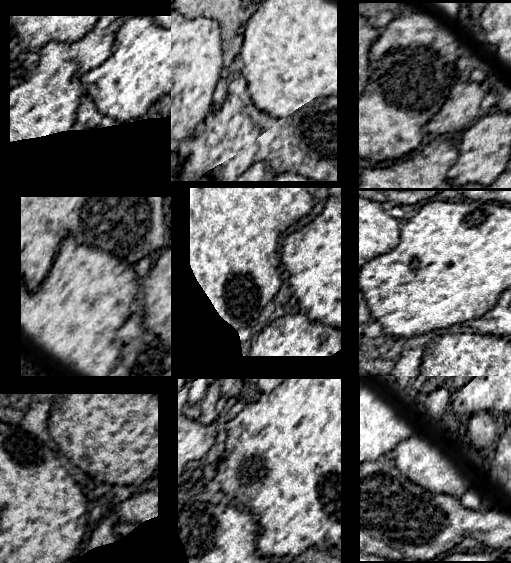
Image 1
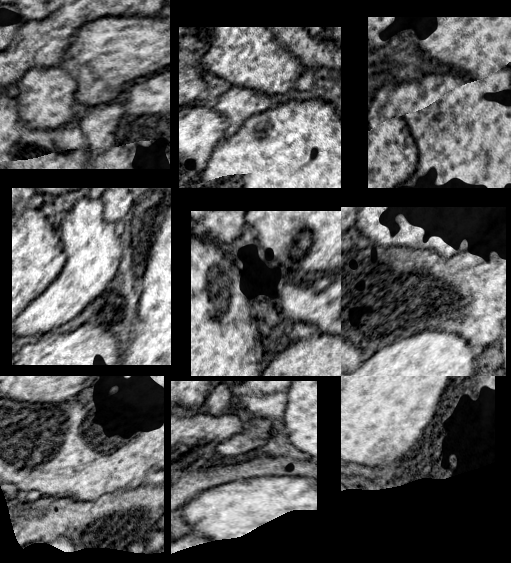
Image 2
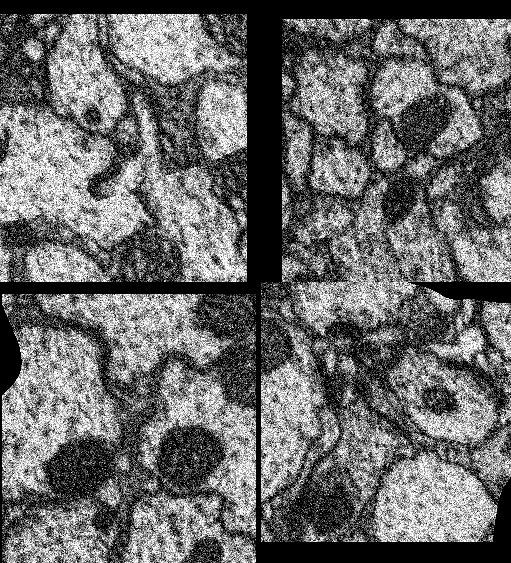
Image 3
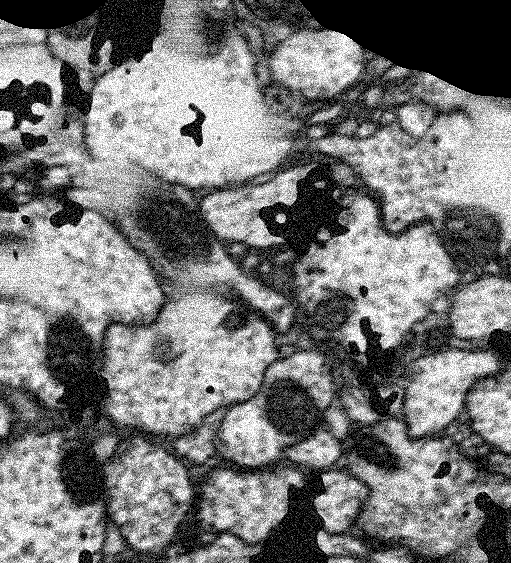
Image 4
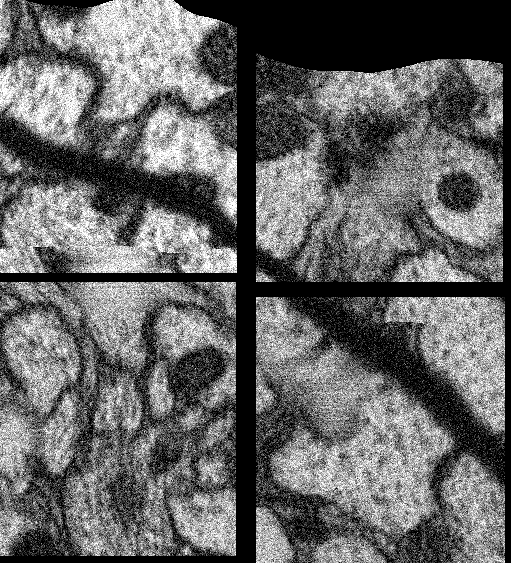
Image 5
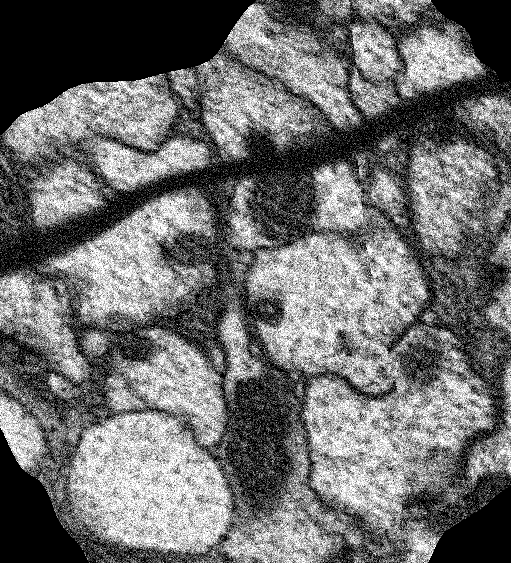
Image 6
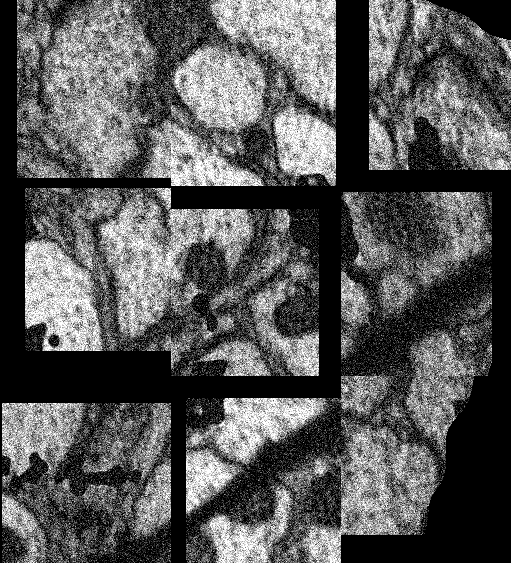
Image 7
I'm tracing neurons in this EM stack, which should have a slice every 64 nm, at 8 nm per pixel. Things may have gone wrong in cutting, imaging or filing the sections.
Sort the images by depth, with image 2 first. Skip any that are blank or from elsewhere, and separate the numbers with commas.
2, 6, 1, 4, 3, 5, 7

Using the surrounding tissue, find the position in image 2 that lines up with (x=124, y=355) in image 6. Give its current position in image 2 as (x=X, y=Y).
(x=239, y=386)

